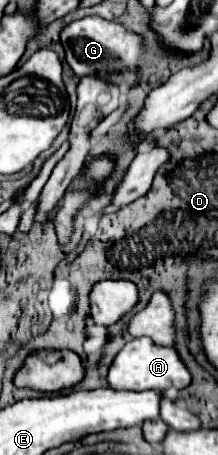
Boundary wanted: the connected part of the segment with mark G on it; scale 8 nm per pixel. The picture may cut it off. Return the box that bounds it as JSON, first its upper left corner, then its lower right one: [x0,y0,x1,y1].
[61,16,141,84]

